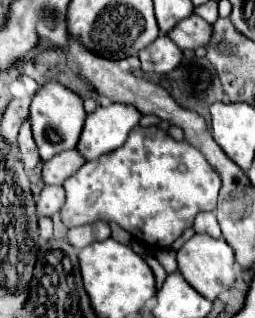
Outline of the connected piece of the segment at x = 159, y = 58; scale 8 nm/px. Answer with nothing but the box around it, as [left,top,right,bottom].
[140,35,184,73]

